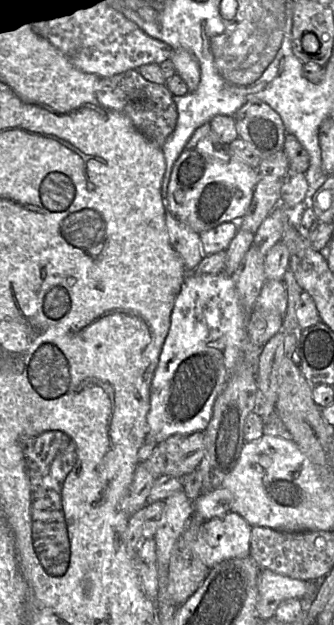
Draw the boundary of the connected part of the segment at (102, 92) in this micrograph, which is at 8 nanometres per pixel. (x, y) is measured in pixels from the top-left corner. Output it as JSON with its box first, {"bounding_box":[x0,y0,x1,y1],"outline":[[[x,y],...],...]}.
{"bounding_box":[95,70,177,147],"outline":[[[128,70],[110,77],[99,78],[95,96],[103,107],[125,114],[135,128],[149,140],[162,147],[175,129],[177,108],[173,94],[166,84],[146,80],[137,70]]]}

